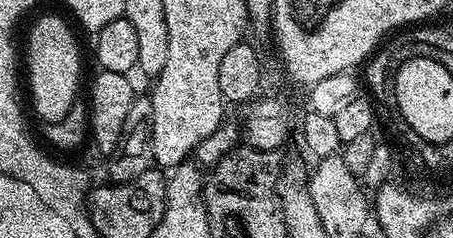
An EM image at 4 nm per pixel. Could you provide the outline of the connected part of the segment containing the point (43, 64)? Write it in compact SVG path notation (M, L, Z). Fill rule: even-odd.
M42 17L30 29L30 34L26 37L26 73L24 69L24 81L30 84L30 101L34 104L34 113L42 120L42 123L49 123L51 121L59 121L64 119L64 115L68 115L68 111L74 106L75 101L79 100L80 93L78 93L78 84L82 81L82 53L78 50L78 41L74 38L74 33L70 30L70 25L62 17Z

